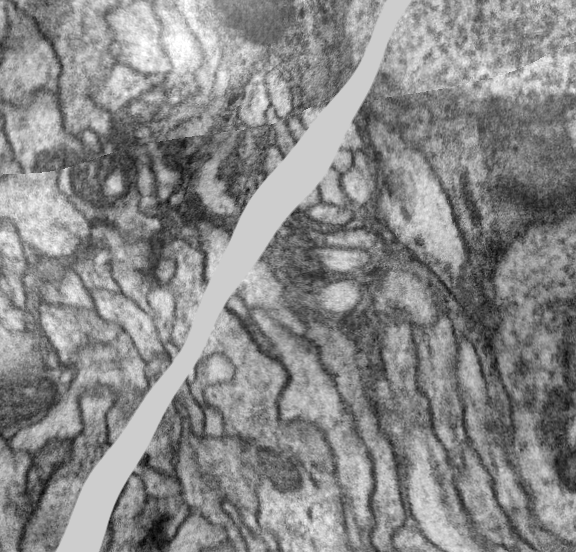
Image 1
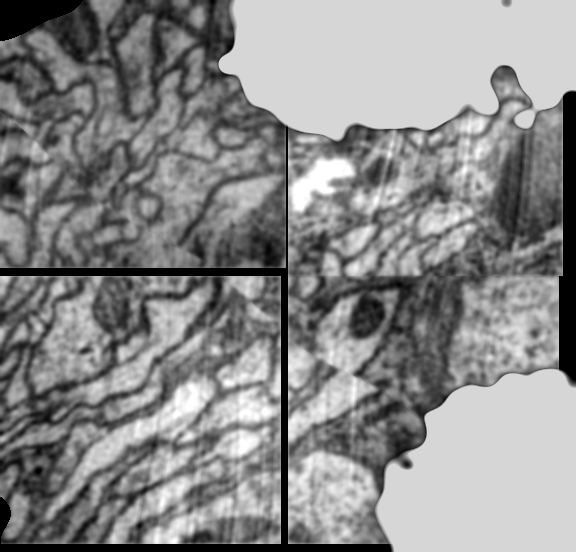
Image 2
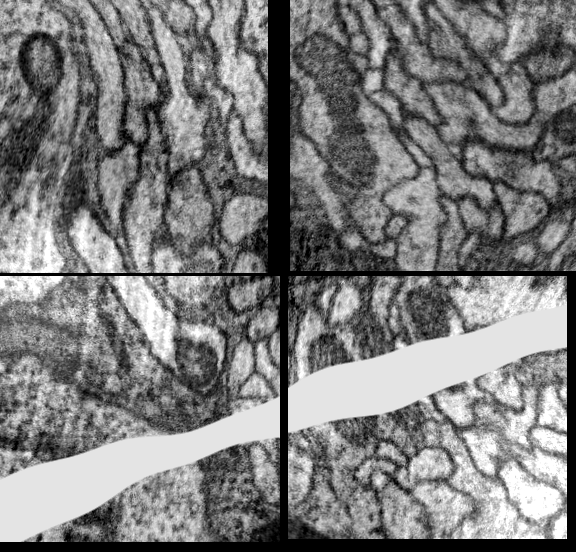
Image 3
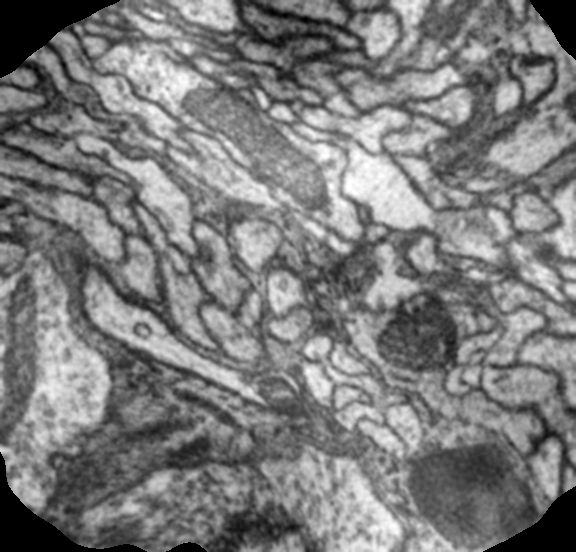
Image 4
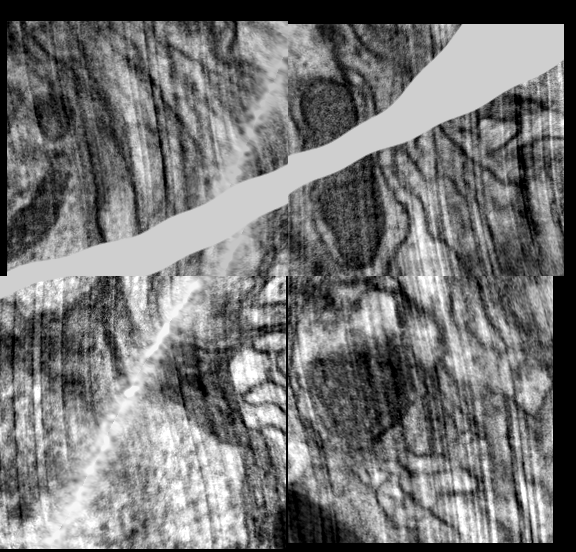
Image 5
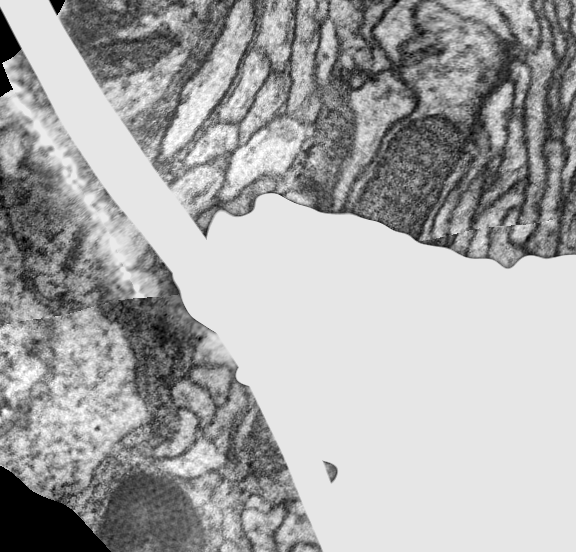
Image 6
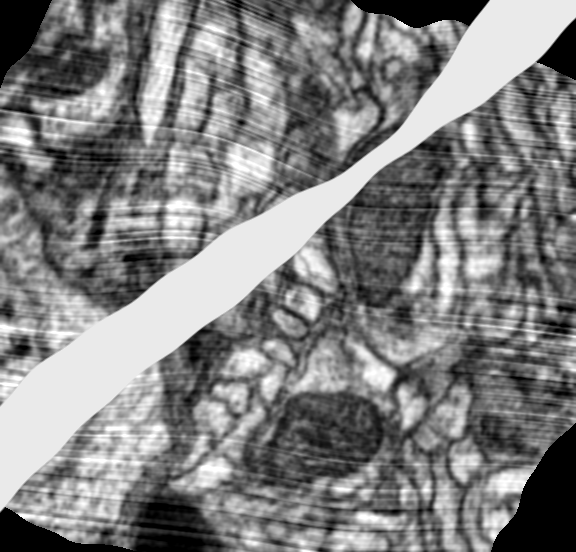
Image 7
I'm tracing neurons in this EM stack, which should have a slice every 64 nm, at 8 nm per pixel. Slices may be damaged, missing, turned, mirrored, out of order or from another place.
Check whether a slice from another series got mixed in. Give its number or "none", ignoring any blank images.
none

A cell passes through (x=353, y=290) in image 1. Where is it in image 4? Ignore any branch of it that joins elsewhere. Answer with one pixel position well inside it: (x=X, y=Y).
(x=255, y=239)

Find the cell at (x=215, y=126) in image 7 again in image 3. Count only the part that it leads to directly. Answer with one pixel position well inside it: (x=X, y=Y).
(x=144, y=91)

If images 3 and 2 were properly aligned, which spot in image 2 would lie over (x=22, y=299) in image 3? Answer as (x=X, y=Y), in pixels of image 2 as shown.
(x=373, y=491)

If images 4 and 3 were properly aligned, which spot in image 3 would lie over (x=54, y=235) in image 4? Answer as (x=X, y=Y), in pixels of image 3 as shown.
(x=84, y=84)

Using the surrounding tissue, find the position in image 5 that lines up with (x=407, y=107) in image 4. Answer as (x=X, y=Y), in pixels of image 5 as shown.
(x=474, y=206)

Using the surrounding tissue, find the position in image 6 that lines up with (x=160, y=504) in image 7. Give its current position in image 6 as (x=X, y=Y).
(x=144, y=483)

